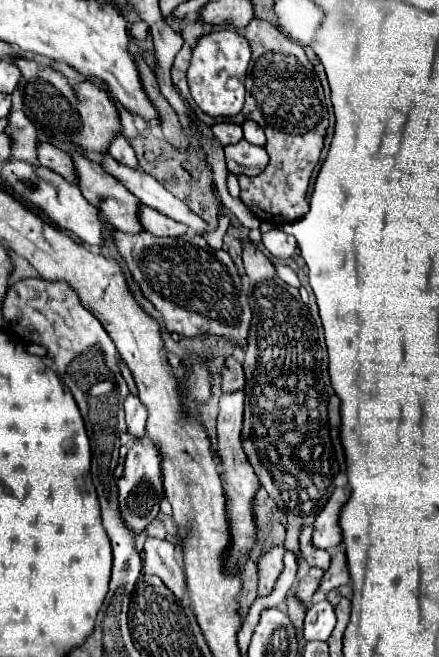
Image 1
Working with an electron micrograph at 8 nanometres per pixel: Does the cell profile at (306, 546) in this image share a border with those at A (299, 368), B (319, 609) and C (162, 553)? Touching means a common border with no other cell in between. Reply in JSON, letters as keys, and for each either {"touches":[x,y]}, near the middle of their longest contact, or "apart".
{"A":{"touches":[298,542]},"B":"apart","C":"apart"}

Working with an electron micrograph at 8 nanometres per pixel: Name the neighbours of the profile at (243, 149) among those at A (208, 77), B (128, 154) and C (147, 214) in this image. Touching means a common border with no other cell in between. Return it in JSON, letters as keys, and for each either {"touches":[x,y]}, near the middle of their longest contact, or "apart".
{"A":"apart","B":"apart","C":"apart"}

